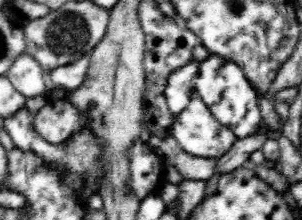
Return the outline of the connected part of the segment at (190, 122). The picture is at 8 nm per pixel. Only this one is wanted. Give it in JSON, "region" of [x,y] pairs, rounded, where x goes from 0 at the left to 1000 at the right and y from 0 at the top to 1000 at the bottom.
{"region":[[[639,427],[619,486],[579,527],[566,614],[593,645],[593,659],[632,705],[669,718],[725,718],[752,695],[788,636],[785,618],[748,573],[715,545],[679,482],[679,464],[659,432]]]}

